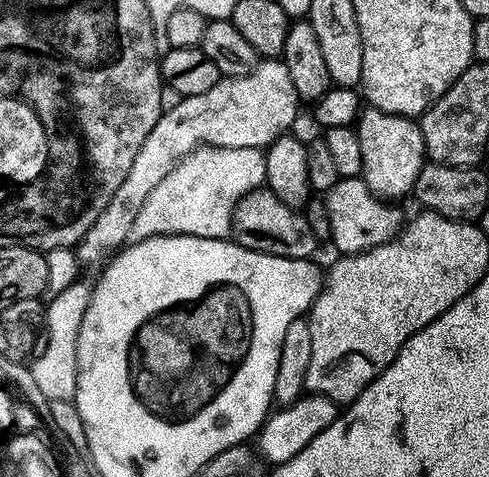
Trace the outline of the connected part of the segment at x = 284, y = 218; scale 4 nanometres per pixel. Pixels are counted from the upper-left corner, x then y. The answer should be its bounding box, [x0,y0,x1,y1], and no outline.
[235,189,318,259]

